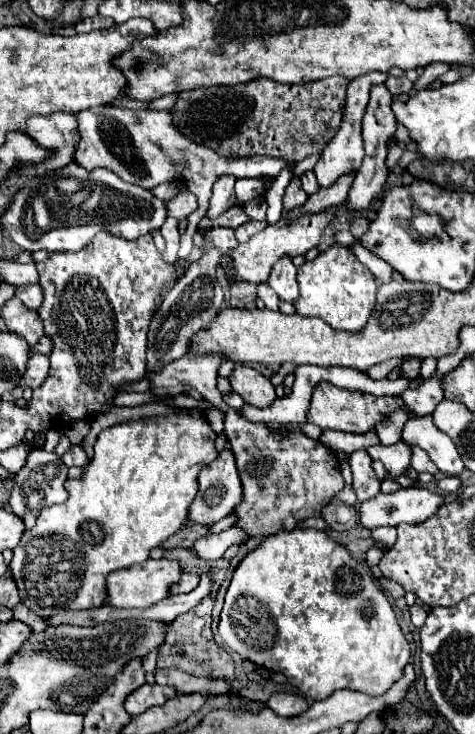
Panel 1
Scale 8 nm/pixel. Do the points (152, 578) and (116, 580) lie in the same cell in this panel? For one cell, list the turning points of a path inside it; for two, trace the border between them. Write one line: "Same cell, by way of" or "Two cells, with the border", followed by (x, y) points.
Same cell, by way of (152, 579)

